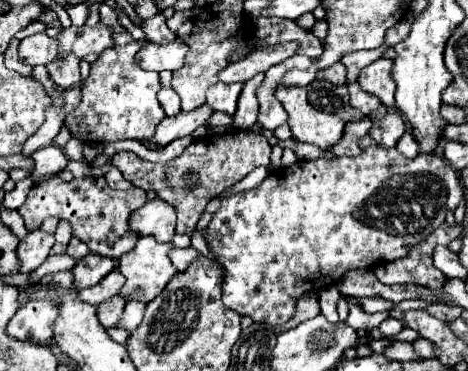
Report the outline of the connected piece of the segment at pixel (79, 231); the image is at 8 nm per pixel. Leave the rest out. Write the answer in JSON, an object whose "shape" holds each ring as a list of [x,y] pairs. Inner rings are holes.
{"shape":[[[52,175],[32,187],[26,203],[18,209],[18,213],[24,217],[28,231],[36,231],[46,217],[64,219],[70,223],[74,237],[84,241],[92,253],[118,259],[136,245],[138,235],[128,229],[128,217],[144,203],[146,191],[138,187],[116,191],[106,185],[104,177],[84,177],[66,183],[60,179],[60,175]]]}

